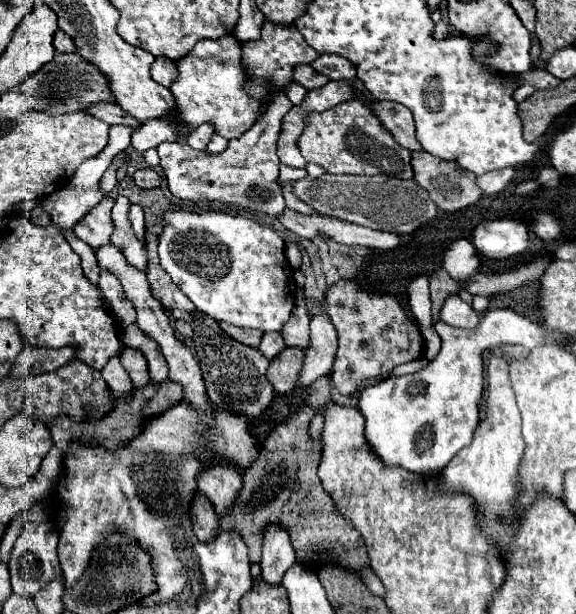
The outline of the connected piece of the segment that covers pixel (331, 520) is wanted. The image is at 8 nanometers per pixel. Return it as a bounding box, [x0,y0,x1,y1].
[219,407,369,569]

